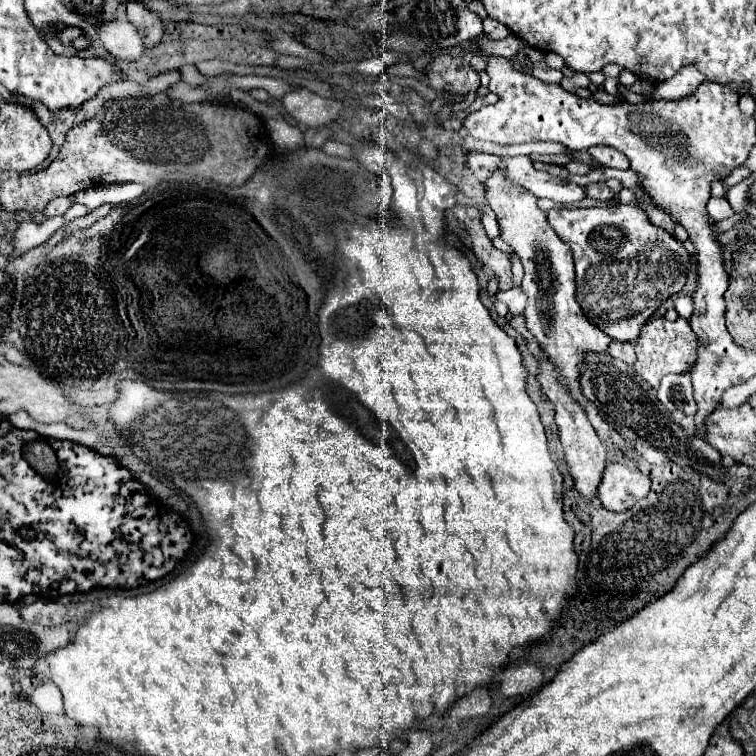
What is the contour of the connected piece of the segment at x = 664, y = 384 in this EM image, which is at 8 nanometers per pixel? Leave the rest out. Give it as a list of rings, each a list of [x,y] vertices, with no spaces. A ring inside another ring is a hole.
[[[689,372],[667,374],[661,380],[661,386],[657,390],[657,398],[661,400],[661,404],[669,412],[681,410],[687,416],[693,416],[697,412],[697,404],[693,400],[693,386],[691,386]]]

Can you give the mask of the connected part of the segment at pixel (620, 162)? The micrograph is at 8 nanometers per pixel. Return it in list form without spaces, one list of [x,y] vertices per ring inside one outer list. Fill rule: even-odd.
[[[593,146],[587,152],[601,166],[611,166],[611,168],[619,168],[619,170],[627,170],[629,168],[629,160],[619,150],[615,150],[615,148]]]

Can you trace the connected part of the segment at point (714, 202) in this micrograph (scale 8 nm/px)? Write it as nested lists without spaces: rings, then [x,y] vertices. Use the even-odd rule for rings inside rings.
[[[711,198],[707,202],[707,210],[715,222],[721,222],[733,216],[733,208],[729,206],[729,202],[725,202],[725,198]]]

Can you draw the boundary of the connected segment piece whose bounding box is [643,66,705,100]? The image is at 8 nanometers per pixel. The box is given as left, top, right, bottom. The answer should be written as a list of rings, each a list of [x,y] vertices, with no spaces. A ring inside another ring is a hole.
[[[685,66],[673,78],[655,84],[649,92],[643,92],[643,96],[655,100],[679,100],[679,98],[695,92],[699,82],[703,82],[703,80],[705,80],[705,76],[695,66]]]

